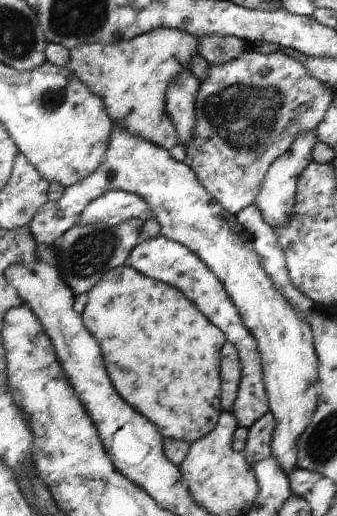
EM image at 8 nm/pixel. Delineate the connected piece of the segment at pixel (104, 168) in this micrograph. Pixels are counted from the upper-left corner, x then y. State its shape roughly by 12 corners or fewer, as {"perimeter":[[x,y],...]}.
{"perimeter":[[112,125],[104,161],[26,224],[36,244],[107,191],[217,277],[255,339],[286,476],[320,396],[311,329],[249,233],[167,151]]}

